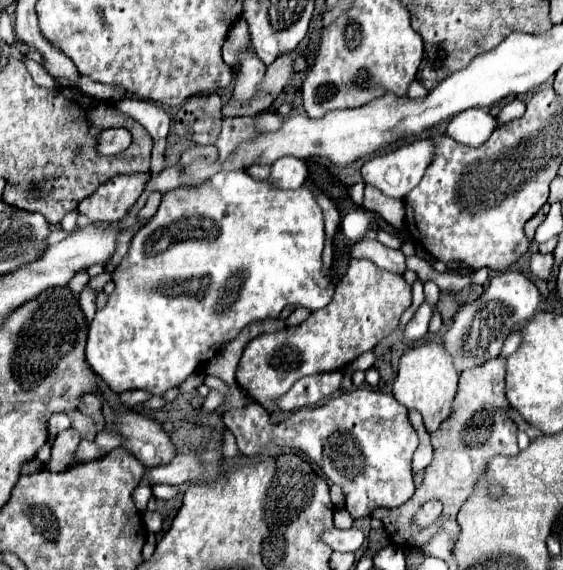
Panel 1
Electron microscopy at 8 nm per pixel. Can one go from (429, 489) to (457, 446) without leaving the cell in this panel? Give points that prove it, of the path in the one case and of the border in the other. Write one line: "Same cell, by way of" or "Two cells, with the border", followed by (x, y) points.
Same cell, by way of (441, 472)

